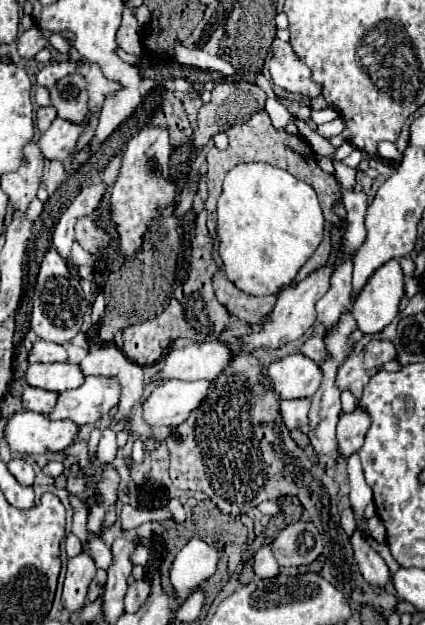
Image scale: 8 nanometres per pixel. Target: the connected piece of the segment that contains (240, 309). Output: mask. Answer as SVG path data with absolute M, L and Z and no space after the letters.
M217 264L217 272L213 274L213 290L217 300L237 318L247 324L259 324L259 320L271 312L277 296L247 296L245 292L237 290L223 272L223 266Z

